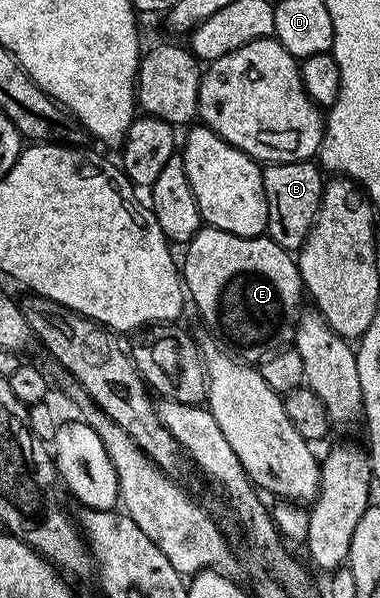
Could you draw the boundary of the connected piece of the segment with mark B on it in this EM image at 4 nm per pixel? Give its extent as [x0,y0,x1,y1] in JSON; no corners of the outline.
[262,160,324,250]

